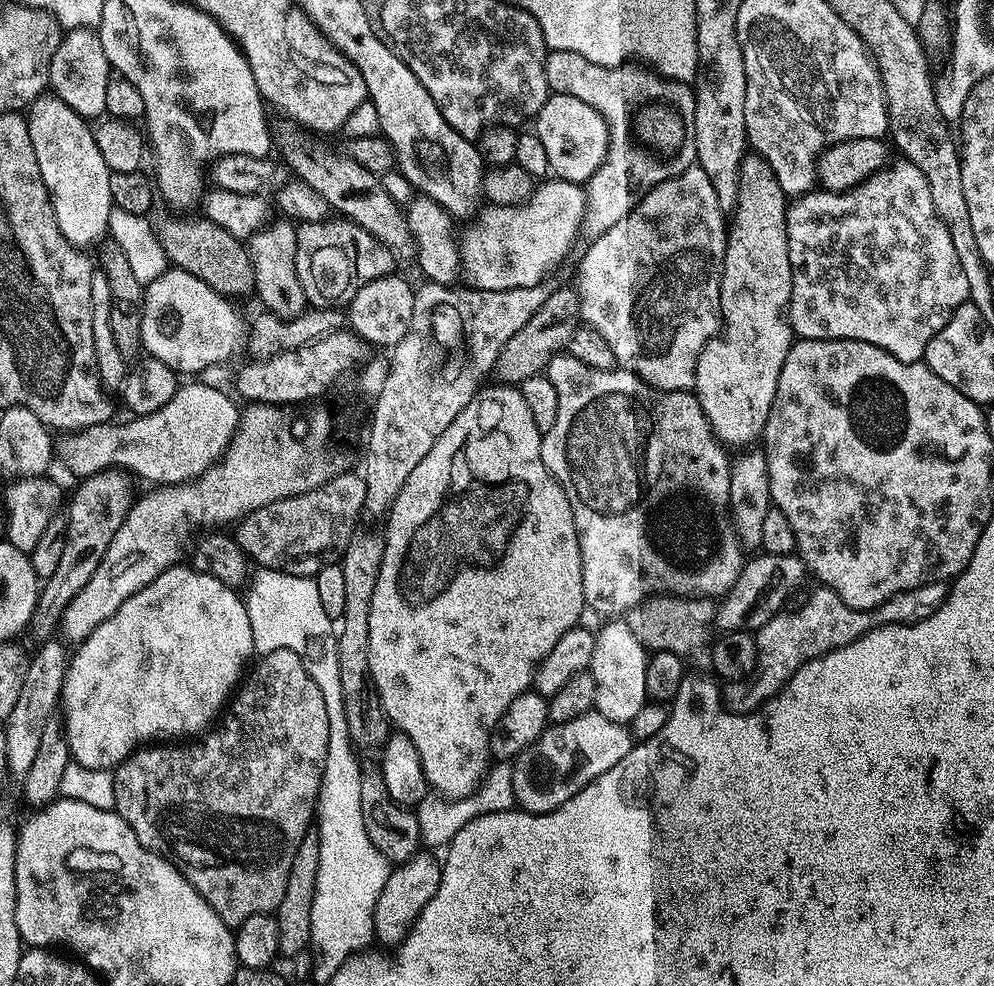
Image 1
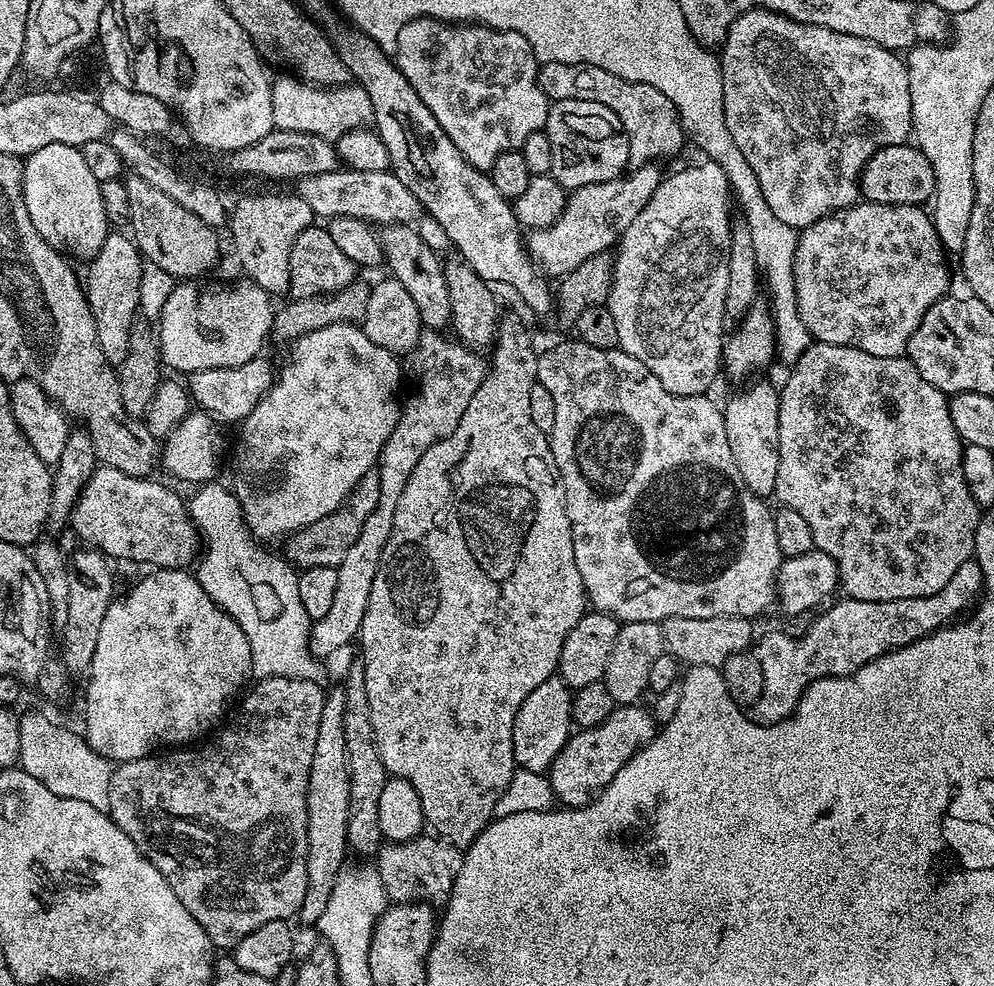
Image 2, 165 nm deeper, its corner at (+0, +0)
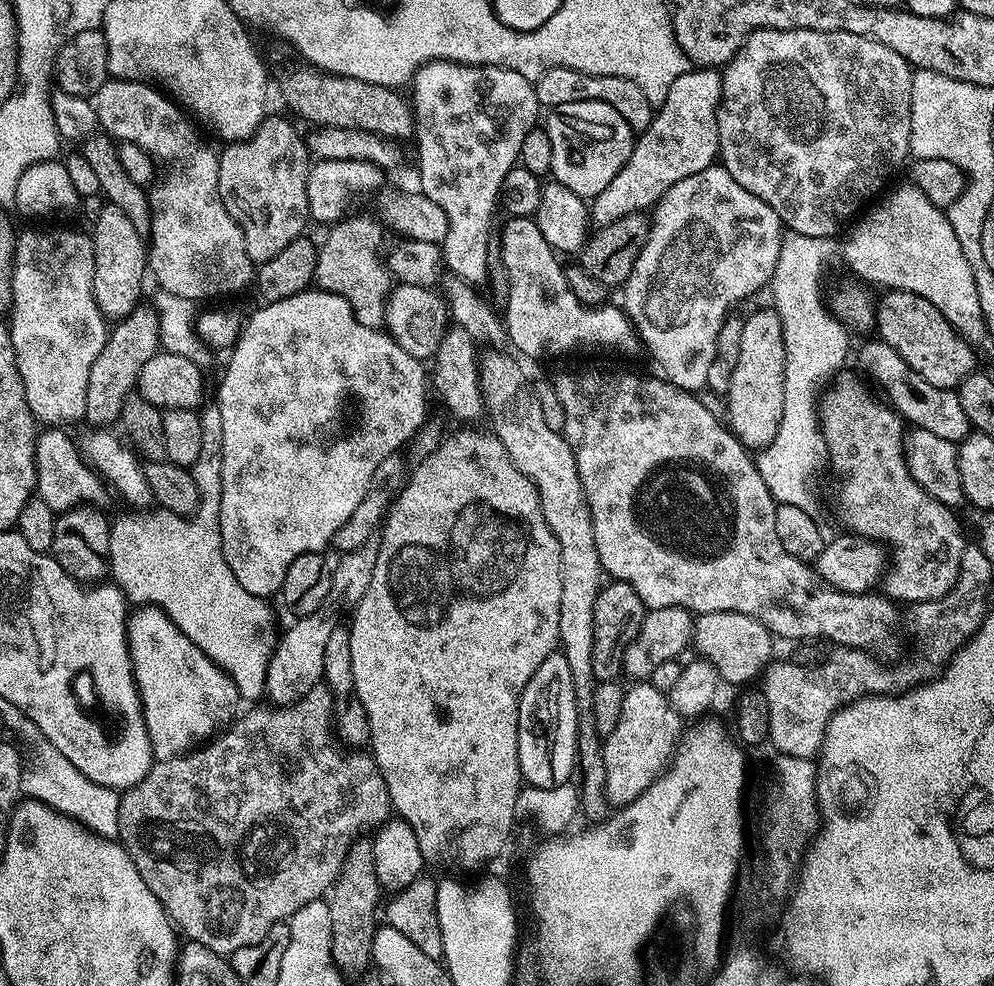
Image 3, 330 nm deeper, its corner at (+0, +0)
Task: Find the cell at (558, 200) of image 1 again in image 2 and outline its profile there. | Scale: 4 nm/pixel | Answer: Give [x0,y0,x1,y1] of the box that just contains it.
[527,164,662,278]

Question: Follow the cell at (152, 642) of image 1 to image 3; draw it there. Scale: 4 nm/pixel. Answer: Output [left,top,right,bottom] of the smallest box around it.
[126,606,241,760]

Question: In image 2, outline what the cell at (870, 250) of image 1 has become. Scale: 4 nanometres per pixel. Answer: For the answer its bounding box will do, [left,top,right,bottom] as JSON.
[794,202,949,358]

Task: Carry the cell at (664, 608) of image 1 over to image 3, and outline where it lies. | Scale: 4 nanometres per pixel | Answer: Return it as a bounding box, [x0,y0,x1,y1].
[691,612,774,685]

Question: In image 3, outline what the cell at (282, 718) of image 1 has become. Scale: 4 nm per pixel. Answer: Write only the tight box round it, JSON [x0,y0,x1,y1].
[118,684,393,958]

